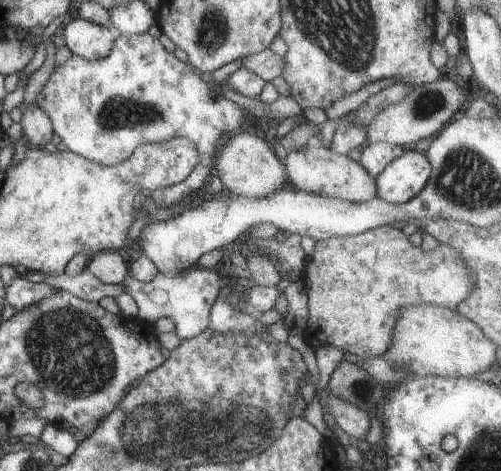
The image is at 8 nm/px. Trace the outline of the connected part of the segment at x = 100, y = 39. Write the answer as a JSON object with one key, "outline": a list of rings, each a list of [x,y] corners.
{"outline":[[[82,18],[68,19],[61,31],[72,55],[86,60],[106,58],[120,36],[115,27],[105,28]]]}

